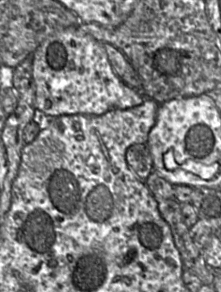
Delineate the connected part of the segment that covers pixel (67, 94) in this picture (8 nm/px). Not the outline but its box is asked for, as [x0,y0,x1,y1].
[32,26,145,116]

